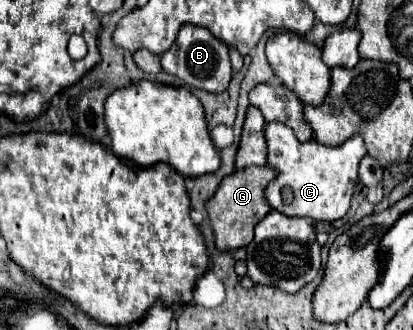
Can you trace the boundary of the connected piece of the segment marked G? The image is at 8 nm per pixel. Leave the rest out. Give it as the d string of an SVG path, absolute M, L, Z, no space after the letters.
M251 166L251 168L243 168L239 172L233 172L231 176L227 176L217 192L211 196L211 200L207 200L205 210L209 214L209 222L215 234L215 246L221 252L229 252L235 248L245 248L251 240L253 240L253 228L259 220L263 220L269 212L269 206L263 198L263 192L267 188L267 184L277 176L277 172L269 166Z

